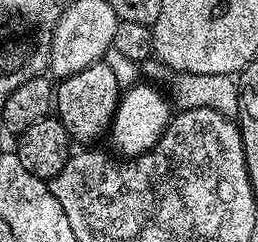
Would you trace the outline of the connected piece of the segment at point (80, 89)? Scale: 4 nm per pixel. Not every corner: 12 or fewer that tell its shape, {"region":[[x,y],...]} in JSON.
{"region":[[102,60],[60,79],[55,114],[93,144],[113,124],[123,85]]}

